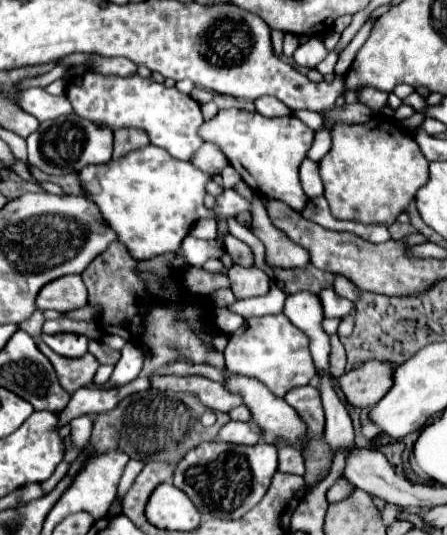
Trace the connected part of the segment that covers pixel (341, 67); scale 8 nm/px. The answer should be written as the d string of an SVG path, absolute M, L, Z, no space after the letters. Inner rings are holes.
M368 19L368 21L362 25L362 29L356 33L356 37L348 43L348 47L340 53L340 59L338 59L338 63L336 63L336 73L342 73L342 75L344 75L344 73L348 71L348 67L352 65L358 49L360 49L366 39L368 39L368 35L370 35L370 31L372 31L372 27L374 27L374 21L376 21L376 19Z

